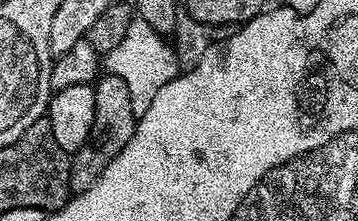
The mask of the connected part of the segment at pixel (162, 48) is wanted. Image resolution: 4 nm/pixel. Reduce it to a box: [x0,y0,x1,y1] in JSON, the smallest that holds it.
[105,19,181,115]

